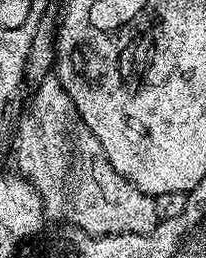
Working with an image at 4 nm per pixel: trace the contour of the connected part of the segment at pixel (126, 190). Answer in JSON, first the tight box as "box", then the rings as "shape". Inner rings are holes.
{"box":[17,77,157,235],"shape":[[[48,77],[32,88],[33,100],[17,127],[17,167],[24,179],[33,184],[41,198],[41,209],[46,216],[58,219],[61,225],[77,227],[89,235],[146,235],[156,229],[157,200],[154,196],[143,194],[134,183],[125,180],[107,161],[107,153],[87,129],[83,117],[75,109],[71,97],[55,77]]]}

